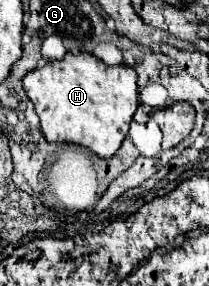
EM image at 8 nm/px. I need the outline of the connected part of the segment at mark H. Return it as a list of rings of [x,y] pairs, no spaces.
[[[68,52],[64,60],[46,62],[42,68],[36,68],[22,78],[24,90],[40,116],[46,140],[80,144],[100,158],[114,156],[128,134],[132,116],[138,108],[136,80],[136,72],[130,66],[108,66],[88,52]]]

